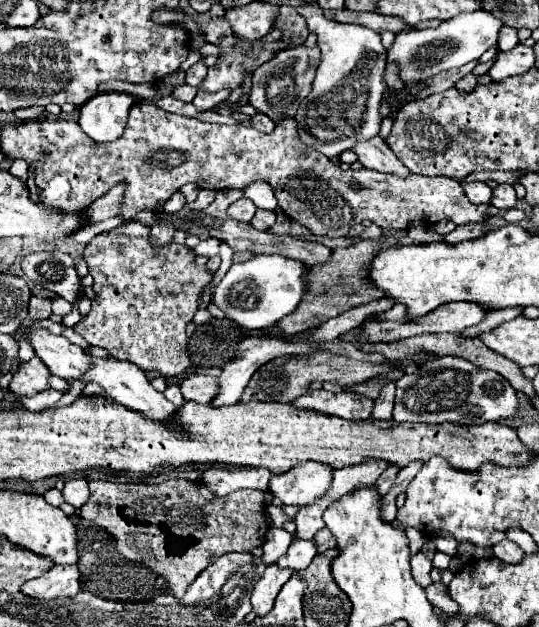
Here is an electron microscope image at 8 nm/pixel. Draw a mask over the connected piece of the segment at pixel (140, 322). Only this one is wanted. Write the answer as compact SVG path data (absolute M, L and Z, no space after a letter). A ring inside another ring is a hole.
M118 229L103 232L102 235L95 236L88 245L86 245L86 249L84 249L84 259L86 259L86 263L88 263L89 274L94 277L92 289L94 289L94 293L96 293L96 299L92 301L92 311L90 311L90 315L82 317L82 321L74 327L74 331L76 331L78 335L82 335L82 337L88 341L88 345L102 347L102 349L106 349L112 357L124 359L124 361L132 361L132 363L136 363L136 365L142 367L142 369L156 369L156 371L160 371L160 373L166 375L166 377L174 377L174 375L180 375L182 371L186 371L186 369L190 367L186 325L192 321L192 317L194 317L194 313L196 313L196 309L198 309L198 299L200 299L204 287L212 281L212 273L208 271L208 267L206 267L206 265L198 265L198 263L196 263L196 251L190 249L190 247L196 247L198 243L200 243L200 239L198 239L196 235L190 235L190 237L186 237L186 245L188 245L188 247L186 247L186 245L176 245L176 243L168 243L168 245L164 245L164 247L152 247L152 245L148 243L148 237L126 237L126 235L118 233Z

